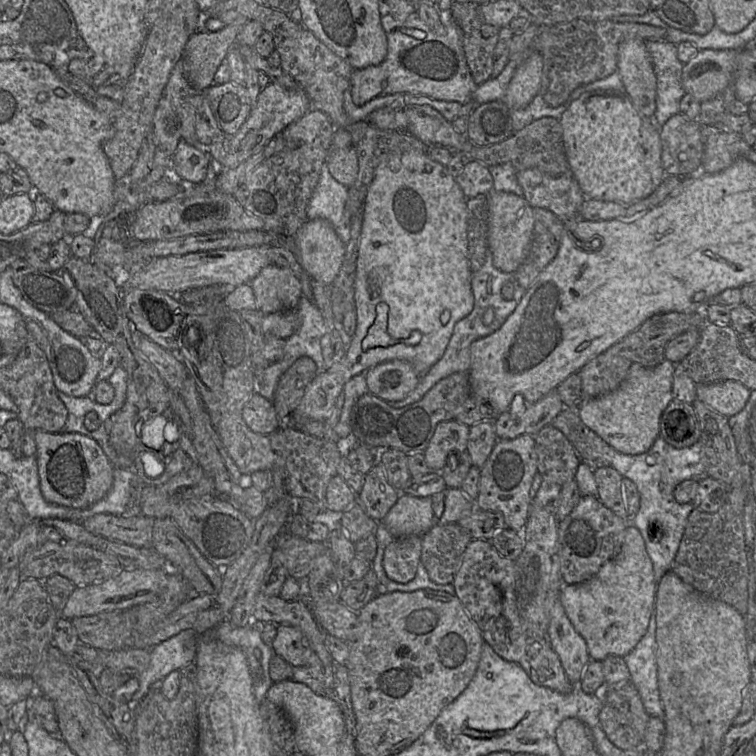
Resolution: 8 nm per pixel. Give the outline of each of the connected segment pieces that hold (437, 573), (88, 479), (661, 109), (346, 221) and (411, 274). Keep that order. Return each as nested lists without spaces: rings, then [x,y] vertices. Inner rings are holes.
[[[455,522],[433,525],[421,537],[421,563],[429,578],[437,584],[452,584],[472,536]]]
[[[32,432],[37,445],[40,489],[47,502],[81,509],[107,495],[113,484],[115,467],[94,439],[80,433]]]
[[[645,40],[645,46],[657,79],[653,120],[657,126],[661,126],[680,113],[680,101],[686,93],[681,81],[684,64],[678,59],[676,44],[666,40]]]
[[[325,162],[307,206],[307,218],[322,218],[330,222],[345,245],[351,239],[352,216],[346,210],[348,188],[332,177]]]
[[[410,151],[401,154],[395,154],[385,158],[376,168],[374,178],[368,188],[367,195],[364,202],[364,217],[360,235],[356,279],[355,279],[355,310],[357,313],[357,326],[354,335],[347,343],[347,350],[344,357],[335,363],[332,367],[321,370],[317,373],[315,378],[306,388],[305,394],[302,397],[299,405],[294,410],[294,417],[302,417],[313,420],[325,421],[334,408],[337,398],[344,390],[344,385],[355,375],[366,373],[370,368],[390,360],[400,359],[409,362],[421,377],[428,372],[428,370],[443,356],[445,349],[453,333],[454,325],[460,319],[466,317],[471,313],[474,306],[474,295],[471,289],[472,272],[470,270],[468,258],[468,240],[467,240],[467,227],[468,227],[468,209],[467,198],[463,193],[460,185],[448,171],[447,167],[437,161],[432,160],[427,152]],[[384,302],[389,307],[387,332],[394,339],[408,338],[412,331],[420,331],[421,338],[417,344],[410,345],[404,342],[397,342],[388,347],[373,347],[364,351],[362,349],[362,341],[367,335],[368,329],[374,323],[376,318],[377,304]],[[443,311],[450,311],[450,318],[446,324],[442,324],[440,316]]]

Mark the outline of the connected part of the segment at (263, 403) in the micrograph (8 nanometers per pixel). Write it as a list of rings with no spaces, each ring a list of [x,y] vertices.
[[[257,392],[244,405],[242,416],[247,426],[259,434],[270,434],[282,425],[274,404]]]

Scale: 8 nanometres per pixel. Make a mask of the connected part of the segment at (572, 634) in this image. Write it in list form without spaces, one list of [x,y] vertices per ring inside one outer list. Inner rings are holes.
[[[560,598],[550,609],[548,634],[552,649],[558,655],[568,679],[578,684],[591,660],[585,639],[575,630]]]

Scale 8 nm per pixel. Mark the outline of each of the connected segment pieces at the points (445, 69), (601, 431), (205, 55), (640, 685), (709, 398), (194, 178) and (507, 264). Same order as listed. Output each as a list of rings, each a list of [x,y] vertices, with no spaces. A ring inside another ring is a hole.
[[[384,7],[381,8],[381,15],[381,24],[387,36],[387,56],[379,65],[353,69],[350,90],[355,105],[362,106],[375,97],[394,93],[423,94],[436,100],[461,104],[473,101],[478,85],[466,61],[462,32],[450,12],[441,12],[441,21],[446,28],[443,35],[430,30],[416,12],[412,12],[404,21],[397,21]],[[402,27],[419,29],[426,37],[421,40],[414,38],[403,33]]]
[[[666,358],[655,367],[633,363],[615,390],[595,398],[584,398],[578,414],[583,423],[617,451],[636,455],[647,452],[660,434],[660,418],[673,399],[675,363]]]
[[[239,16],[232,24],[219,31],[197,31],[188,39],[182,55],[185,76],[198,91],[206,91],[213,85],[214,75],[224,61],[228,50],[237,42],[237,36],[249,21]]]
[[[655,594],[655,600],[654,600],[654,610],[652,612],[646,633],[641,638],[641,640],[637,643],[635,648],[631,652],[626,654],[623,657],[623,659],[627,665],[629,673],[630,673],[630,680],[633,683],[633,685],[635,686],[635,688],[637,689],[637,691],[639,692],[646,712],[650,716],[658,717],[660,719],[664,720],[664,707],[663,707],[663,704],[662,704],[662,701],[660,698],[660,692],[659,692],[659,688],[658,688],[657,641],[656,641],[657,623],[656,623],[655,601],[656,601],[656,594]]]
[[[734,380],[696,384],[696,397],[718,413],[731,417],[746,405],[751,390]]]
[[[180,140],[173,157],[173,170],[186,183],[199,184],[206,175],[212,161],[207,151],[199,150]]]
[[[492,190],[488,195],[488,247],[492,252],[493,265],[514,273],[527,258],[534,235],[533,207],[523,196]]]

